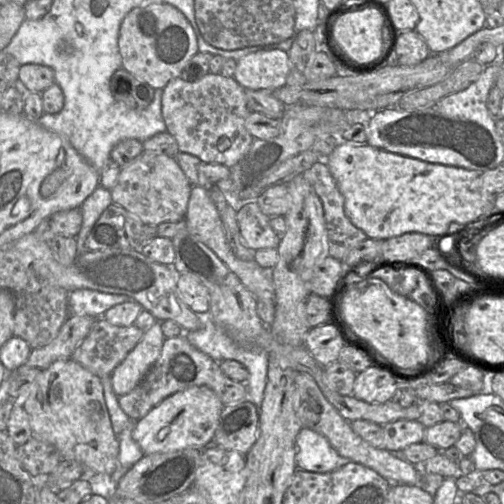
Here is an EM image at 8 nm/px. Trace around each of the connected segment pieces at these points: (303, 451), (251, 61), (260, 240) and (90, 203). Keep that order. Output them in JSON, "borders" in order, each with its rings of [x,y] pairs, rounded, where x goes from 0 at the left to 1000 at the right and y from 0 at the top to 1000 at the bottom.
{"borders":[[[[611,849],[595,853],[587,867],[587,923],[591,931],[625,938],[651,938],[679,927],[687,917],[698,915],[677,907],[641,863]]],[[[514,99],[470,121],[462,153],[484,177],[540,181],[567,169],[573,141],[567,101]]],[[[508,399],[494,401],[468,423],[476,464],[488,490],[502,498],[552,492],[558,472],[536,448],[536,431],[520,423]]],[[[192,371],[177,387],[163,407],[161,421],[165,429],[163,450],[151,468],[155,482],[155,504],[159,492],[167,494],[167,480],[183,456],[185,448],[200,425],[224,403],[218,377],[206,371]]]]}

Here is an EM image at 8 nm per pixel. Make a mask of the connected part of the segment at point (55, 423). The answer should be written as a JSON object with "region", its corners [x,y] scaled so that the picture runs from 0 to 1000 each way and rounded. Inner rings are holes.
{"region":[[[143,710],[115,714],[83,734],[48,796],[65,865],[109,885],[125,913],[149,913],[175,937],[220,942],[236,925],[236,873],[226,859],[206,792],[200,750]]]}

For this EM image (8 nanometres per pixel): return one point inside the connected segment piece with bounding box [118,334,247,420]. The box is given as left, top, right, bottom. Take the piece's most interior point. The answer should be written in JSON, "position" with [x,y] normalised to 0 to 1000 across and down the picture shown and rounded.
{"position":[357,724]}

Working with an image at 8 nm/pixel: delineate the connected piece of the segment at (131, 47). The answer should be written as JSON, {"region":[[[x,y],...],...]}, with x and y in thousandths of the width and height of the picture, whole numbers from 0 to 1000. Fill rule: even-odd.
{"region":[[[304,6],[262,18],[240,46],[236,101],[242,133],[308,179],[325,177],[335,161],[355,153],[375,119],[395,103],[383,54],[355,18],[331,6]]]}

